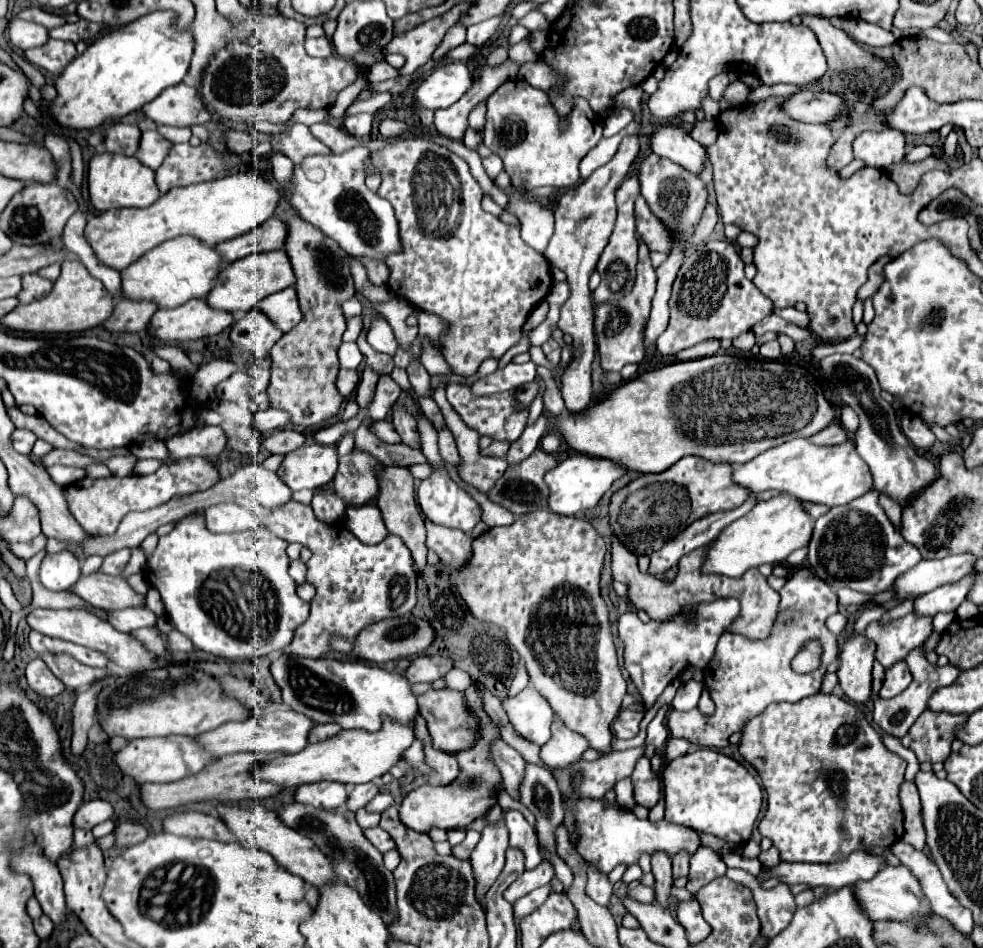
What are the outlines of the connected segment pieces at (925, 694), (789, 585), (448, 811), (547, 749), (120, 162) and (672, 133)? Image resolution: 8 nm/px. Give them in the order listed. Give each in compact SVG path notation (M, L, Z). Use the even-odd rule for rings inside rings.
M924 643L918 645L916 649L912 649L906 657L906 663L910 665L910 673L912 673L912 683L910 687L902 693L902 695L896 695L892 699L874 699L874 723L894 735L894 737L904 737L904 733L910 729L910 725L920 717L920 713L926 709L926 701L930 699L932 691L936 691L938 687L942 685L952 685L952 681L956 681L956 675L960 673L956 667L952 665L946 665L946 667L938 667L938 665L930 665L924 657Z
M798 569L780 589L778 615L766 639L752 641L738 633L724 633L720 637L716 653L704 673L704 681L708 685L710 699L714 701L716 711L712 715L700 713L698 707L684 713L672 711L668 717L672 737L688 739L692 745L698 747L724 749L730 735L740 731L748 723L748 719L760 715L770 703L794 703L818 693L828 663L832 663L838 655L838 639L824 625L824 621L834 613L838 613L838 597L830 589L830 585L820 581L820 577L816 577L808 569ZM810 639L816 639L820 643L822 661L820 667L812 673L798 675L792 671L790 661Z
M471 686L464 691L466 708L479 721L479 737L476 737L474 745L466 751L456 753L458 765L460 765L460 775L454 783L448 787L442 785L422 785L414 791L410 791L402 805L400 805L400 821L408 825L410 829L418 833L428 833L430 829L460 829L470 825L476 817L482 817L494 803L496 803L496 785L500 783L500 771L490 759L488 745L492 737L500 737L498 727L490 721L482 709L482 697L480 690L476 686Z
M556 717L552 723L552 739L540 749L540 759L552 773L556 773L572 763L578 763L588 747L590 745L586 737L568 729L564 721Z
M96 153L88 163L88 197L96 211L108 211L116 207L148 207L160 197L160 191L154 183L154 171L136 157Z
M668 123L654 125L654 131L650 135L650 147L656 155L670 159L684 169L690 169L690 173L700 175L704 171L706 149L696 143L684 127L674 127Z

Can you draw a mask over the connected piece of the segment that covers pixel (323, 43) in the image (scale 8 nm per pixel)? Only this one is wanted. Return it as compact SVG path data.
M306 37L304 47L312 57L330 57L332 55L332 45L326 37L318 37L318 39L308 39Z

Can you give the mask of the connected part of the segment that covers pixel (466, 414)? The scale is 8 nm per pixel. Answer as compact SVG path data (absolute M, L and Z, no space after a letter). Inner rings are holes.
M450 383L446 387L446 399L448 403L454 407L454 411L464 419L464 423L472 429L476 429L480 435L488 435L494 441L516 441L516 437L520 437L520 433L526 427L526 419L528 419L528 409L516 411L516 401L514 395L510 391L504 393L496 393L496 395L488 395L488 397L476 397L468 385L458 385L458 383Z

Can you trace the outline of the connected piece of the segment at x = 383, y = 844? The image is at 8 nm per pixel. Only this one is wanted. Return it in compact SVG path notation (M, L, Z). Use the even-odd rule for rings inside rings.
M380 827L366 829L366 831L364 831L364 835L372 841L372 845L374 845L380 853L386 853L386 851L390 851L390 849L394 849L394 847L396 847L396 845L394 845L394 841L392 841L392 837L388 837L388 833L386 833L384 829L380 829Z

